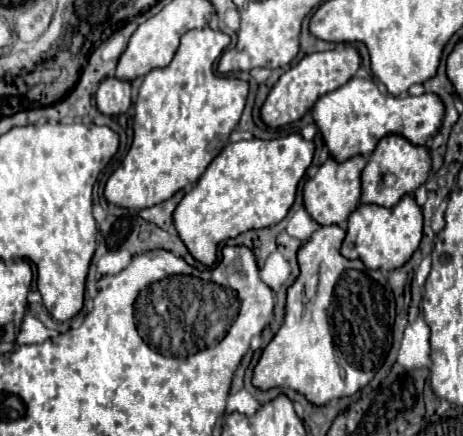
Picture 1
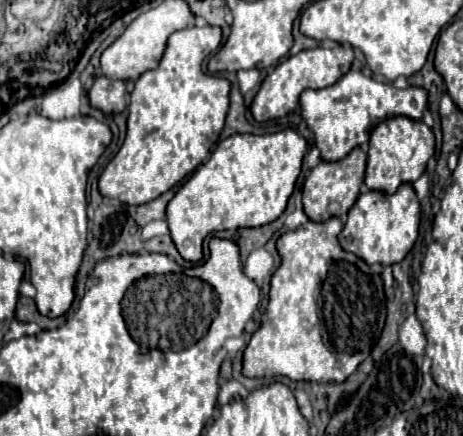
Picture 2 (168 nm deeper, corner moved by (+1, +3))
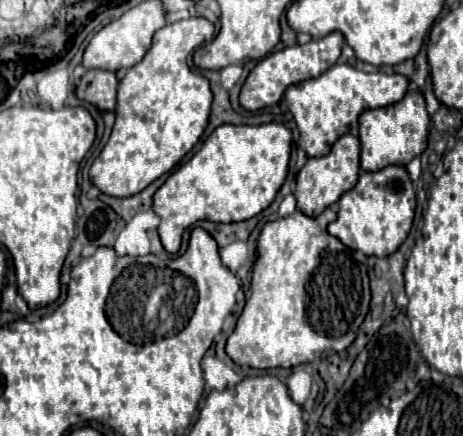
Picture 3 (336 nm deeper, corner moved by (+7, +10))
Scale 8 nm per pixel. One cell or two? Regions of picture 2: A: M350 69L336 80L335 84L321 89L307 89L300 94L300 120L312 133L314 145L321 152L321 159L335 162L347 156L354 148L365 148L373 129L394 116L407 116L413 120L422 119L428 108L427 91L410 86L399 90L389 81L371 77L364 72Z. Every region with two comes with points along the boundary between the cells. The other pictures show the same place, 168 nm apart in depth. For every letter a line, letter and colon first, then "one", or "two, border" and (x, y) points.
A: one

